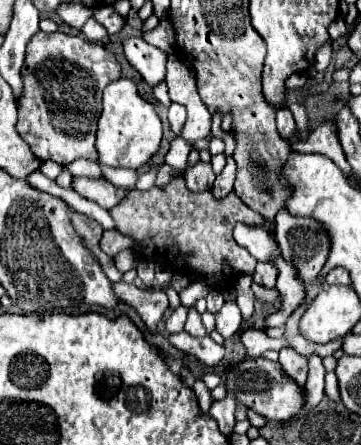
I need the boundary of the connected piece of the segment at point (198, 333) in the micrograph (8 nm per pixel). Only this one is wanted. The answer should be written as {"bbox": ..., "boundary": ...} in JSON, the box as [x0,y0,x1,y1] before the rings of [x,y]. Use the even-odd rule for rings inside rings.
{"bbox":[185,306,207,338],"boundary":[[[193,306],[189,308],[189,314],[187,314],[187,326],[185,326],[185,332],[189,332],[189,334],[195,336],[195,338],[203,338],[203,336],[207,336],[205,326],[201,324],[201,314],[199,314]]]}

